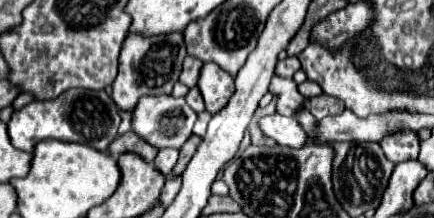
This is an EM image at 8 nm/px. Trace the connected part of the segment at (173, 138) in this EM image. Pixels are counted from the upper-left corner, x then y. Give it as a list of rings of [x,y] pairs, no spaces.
[[[156,95],[156,97],[142,97],[132,111],[132,131],[140,135],[146,143],[154,145],[156,149],[174,147],[180,149],[188,137],[192,135],[192,127],[196,121],[196,113],[190,109],[186,99],[176,99],[172,95]]]

